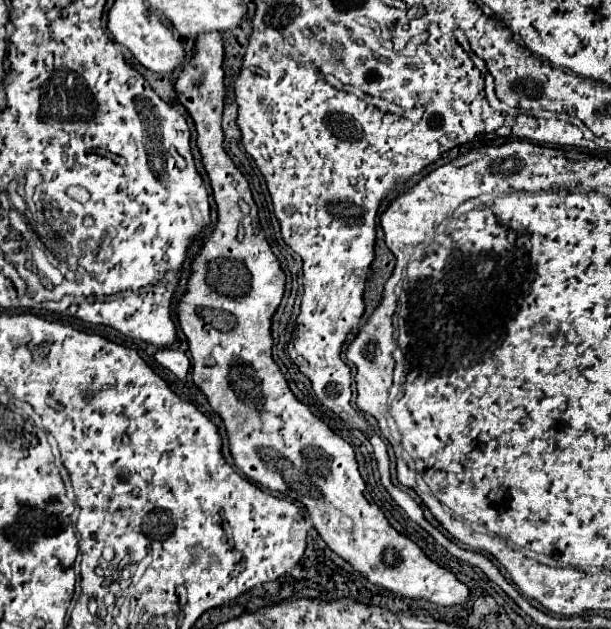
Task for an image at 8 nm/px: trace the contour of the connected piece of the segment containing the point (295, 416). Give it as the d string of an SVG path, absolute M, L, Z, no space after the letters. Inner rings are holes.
M217 31L203 33L195 37L195 55L193 59L181 69L179 77L175 79L173 87L177 93L179 103L187 109L191 119L195 121L197 129L197 147L201 153L201 163L209 175L213 199L217 205L217 225L213 231L209 231L203 237L201 251L191 261L191 275L187 281L187 291L183 293L181 301L177 303L177 319L179 327L187 337L189 351L193 357L191 377L193 383L205 393L209 405L215 413L223 419L225 431L227 431L227 443L231 457L241 469L247 479L267 487L269 491L285 493L291 499L299 499L311 515L313 527L321 535L321 539L335 551L341 559L351 563L361 575L365 575L371 583L385 587L393 593L401 593L409 599L429 599L437 605L457 605L463 603L469 597L467 585L455 579L455 575L431 559L405 535L397 533L389 521L385 519L383 511L377 505L371 505L365 499L365 483L357 471L357 461L351 445L343 441L339 435L335 435L325 423L321 423L307 405L303 405L295 395L291 393L283 373L275 365L271 357L271 317L275 309L279 307L285 291L285 273L279 267L277 257L273 255L263 229L257 219L257 205L251 197L247 179L239 173L231 157L223 149L223 131L221 131L221 115L223 115L223 41ZM239 201L245 201L251 207L251 213L247 217L239 211ZM261 413L273 413L277 415L283 425L281 429L275 429L275 433L265 433L261 427Z

